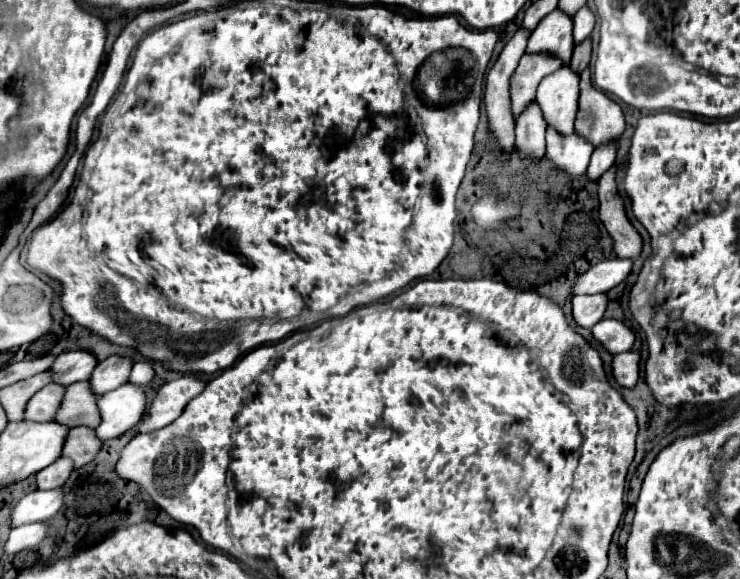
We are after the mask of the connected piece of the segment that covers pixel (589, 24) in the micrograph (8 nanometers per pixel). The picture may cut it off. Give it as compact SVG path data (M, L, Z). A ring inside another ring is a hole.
M583 6L579 10L579 14L573 16L573 38L575 38L575 44L583 42L591 32L593 32L593 26L595 26L595 14L591 12L589 6Z

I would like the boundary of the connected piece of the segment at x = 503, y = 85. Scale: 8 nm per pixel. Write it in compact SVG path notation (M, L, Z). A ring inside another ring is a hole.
M519 28L519 30L513 34L513 38L505 44L501 56L497 58L497 62L495 62L493 68L489 70L487 84L485 84L485 106L487 106L487 114L489 114L489 128L491 128L491 134L499 140L499 148L501 148L501 150L507 150L507 152L511 152L511 150L513 150L513 144L515 144L515 116L513 116L513 110L511 110L509 80L511 80L511 76L515 74L521 56L525 54L529 34L531 34L531 32L527 32L525 28Z

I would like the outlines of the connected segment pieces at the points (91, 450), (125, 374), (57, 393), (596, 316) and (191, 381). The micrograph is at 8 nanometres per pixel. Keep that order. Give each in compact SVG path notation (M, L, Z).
M77 426L67 436L63 456L73 458L75 468L81 468L93 462L101 450L103 450L103 440L95 434L95 430L87 426Z
M111 356L111 358L99 362L93 376L89 378L91 388L97 394L105 394L105 392L119 388L121 384L125 384L129 380L133 364L135 362L131 358L123 358L123 356Z
M47 384L31 398L31 402L27 402L25 420L33 420L33 422L55 420L55 414L63 402L65 390L67 388L61 384Z
M591 294L591 296L573 296L573 318L583 328L593 328L605 314L607 296Z
M185 374L177 380L171 380L161 386L155 400L149 406L149 416L139 424L139 432L151 432L171 424L183 412L185 404L195 398L207 386L205 380L195 374Z

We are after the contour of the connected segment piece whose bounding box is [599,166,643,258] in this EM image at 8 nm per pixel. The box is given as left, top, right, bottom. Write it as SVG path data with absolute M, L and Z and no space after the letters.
M611 166L607 174L599 178L599 216L615 240L615 252L619 258L637 258L643 248L643 240L635 226L629 222L625 214L625 204L619 196L617 190L617 180L615 180L617 168Z

